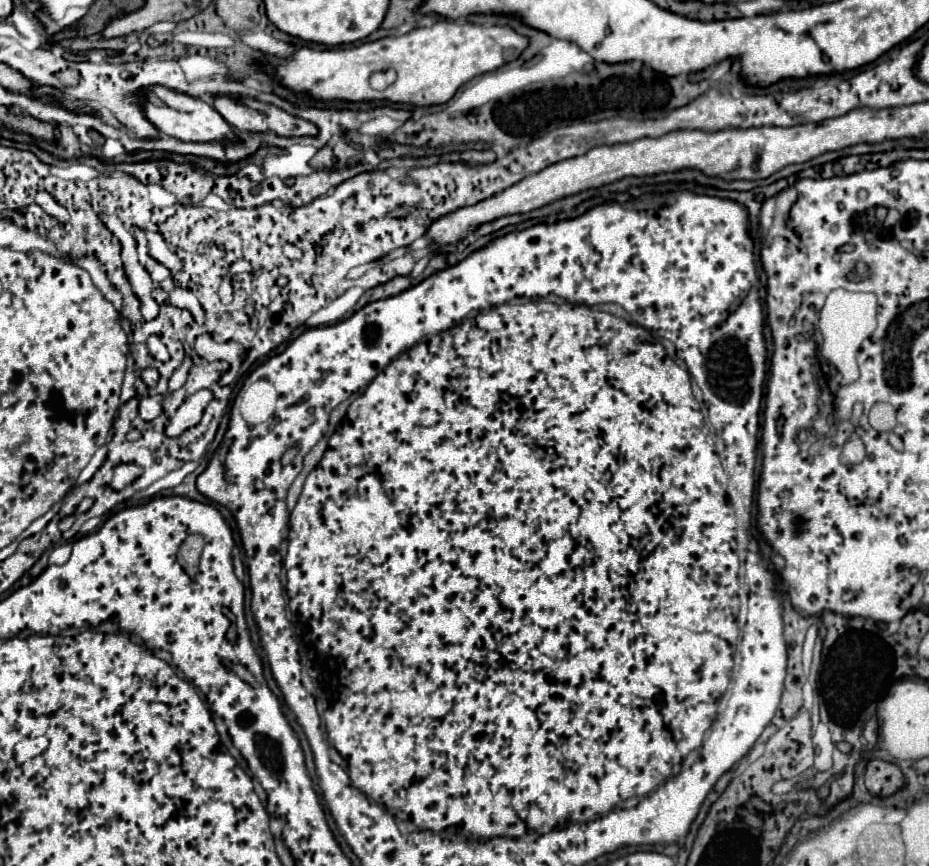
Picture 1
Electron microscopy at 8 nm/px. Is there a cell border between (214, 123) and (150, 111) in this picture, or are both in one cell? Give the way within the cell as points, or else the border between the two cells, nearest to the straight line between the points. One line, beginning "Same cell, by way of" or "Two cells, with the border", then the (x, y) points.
Same cell, by way of (196, 119)

